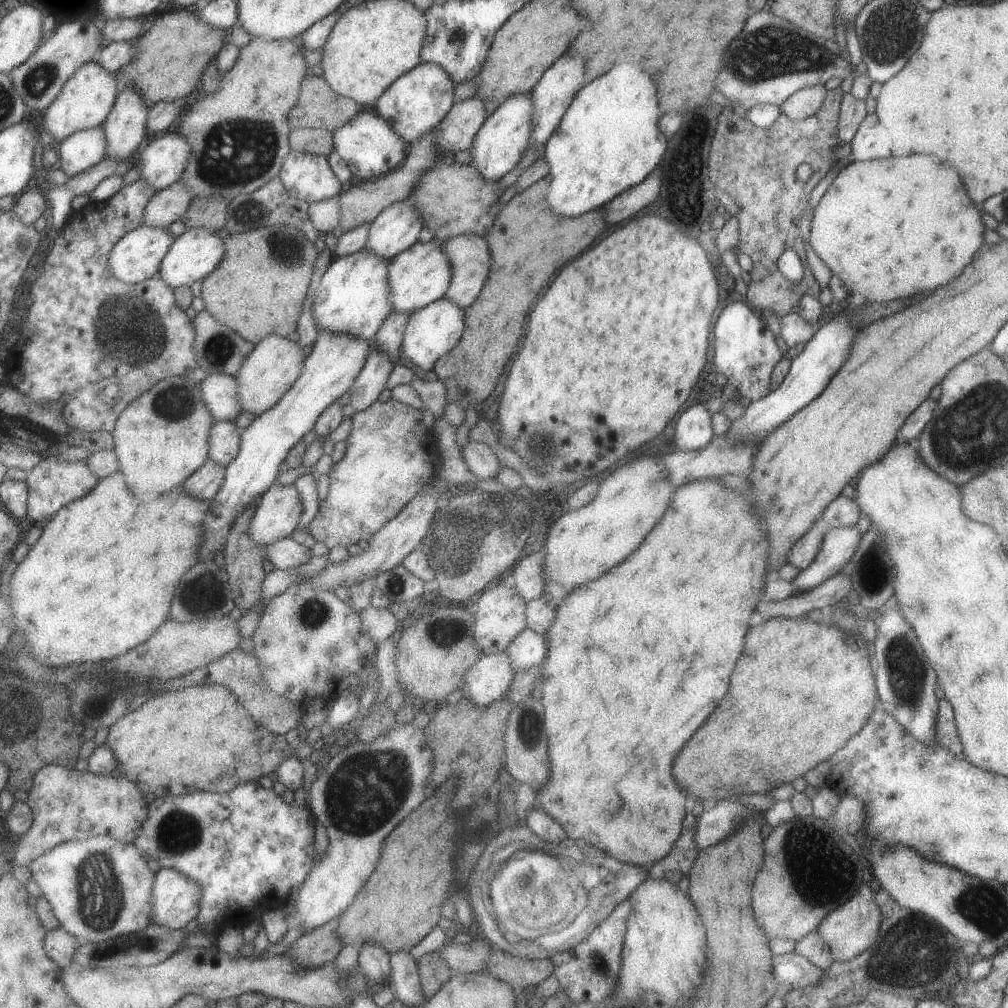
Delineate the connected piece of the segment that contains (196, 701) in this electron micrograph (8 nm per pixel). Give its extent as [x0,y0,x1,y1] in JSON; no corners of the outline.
[105,683,293,798]

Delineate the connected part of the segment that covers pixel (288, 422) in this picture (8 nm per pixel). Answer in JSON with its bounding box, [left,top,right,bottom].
[198,329,370,561]

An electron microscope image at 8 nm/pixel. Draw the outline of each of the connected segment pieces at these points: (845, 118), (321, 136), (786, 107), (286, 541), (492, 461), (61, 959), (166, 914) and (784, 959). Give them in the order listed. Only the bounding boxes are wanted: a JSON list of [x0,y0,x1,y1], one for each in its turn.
[[837,89,867,144],[288,128,333,157],[778,85,825,121],[264,536,311,570],[460,440,500,480],[46,927,83,969],[152,868,200,930],[772,951,826,989]]

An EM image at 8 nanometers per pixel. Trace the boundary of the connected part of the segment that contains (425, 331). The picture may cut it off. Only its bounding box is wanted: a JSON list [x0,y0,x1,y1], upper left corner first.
[400,297,463,370]

